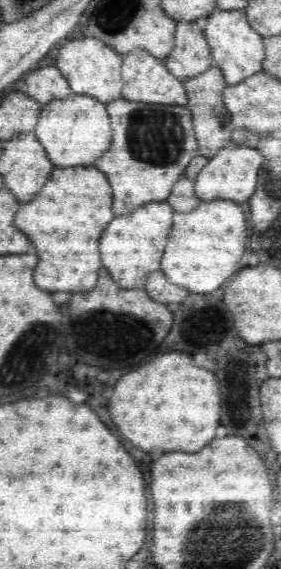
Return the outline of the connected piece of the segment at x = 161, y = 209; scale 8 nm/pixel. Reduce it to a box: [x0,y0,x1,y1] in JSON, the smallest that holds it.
[99,200,173,289]

